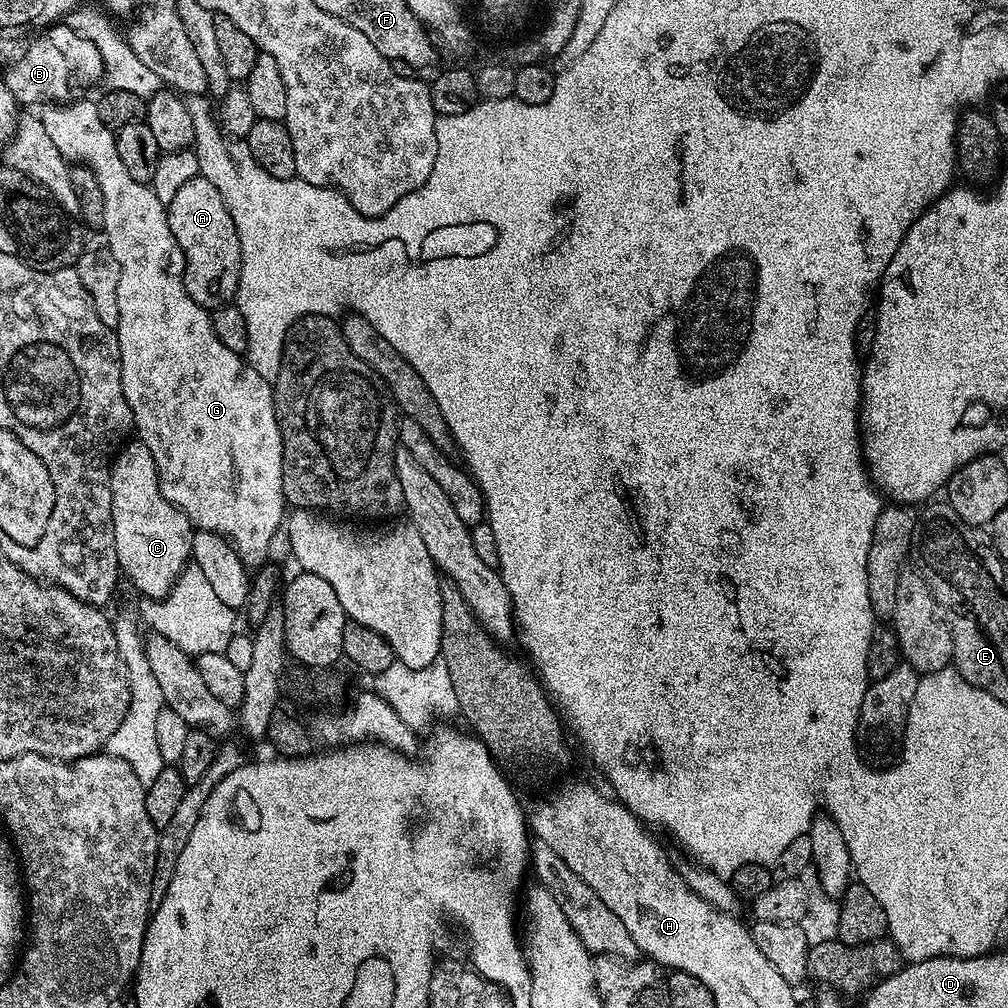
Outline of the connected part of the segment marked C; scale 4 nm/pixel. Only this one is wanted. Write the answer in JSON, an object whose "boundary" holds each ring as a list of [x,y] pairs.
{"boundary":[[[139,442],[125,443],[112,461],[112,517],[121,573],[144,598],[163,600],[190,564],[194,525],[162,494],[154,454]]]}

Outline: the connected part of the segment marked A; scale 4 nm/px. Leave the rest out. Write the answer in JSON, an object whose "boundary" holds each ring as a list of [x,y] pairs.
{"boundary":[[[204,176],[190,178],[184,186],[179,187],[178,194],[174,194],[167,201],[168,221],[170,230],[178,242],[184,255],[184,285],[186,294],[194,298],[204,308],[209,310],[221,308],[223,304],[231,304],[236,299],[238,278],[240,277],[240,243],[238,230],[234,226],[234,218],[230,218],[230,210],[226,210],[226,202],[218,189]]]}

